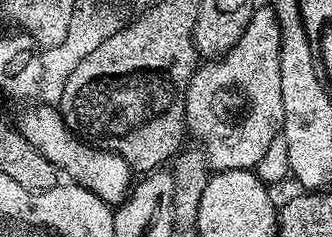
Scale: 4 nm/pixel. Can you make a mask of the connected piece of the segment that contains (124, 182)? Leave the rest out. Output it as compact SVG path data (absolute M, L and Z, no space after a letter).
M32 103L27 106L28 109L20 117L18 128L21 135L27 139L32 146L38 151L42 151L42 155L46 155L46 159L50 159L50 163L54 163L57 170L61 174L69 173L71 180L77 185L86 187L94 195L98 195L102 200L108 202L109 205L115 207L128 196L134 184L134 171L126 163L126 159L122 159L113 153L107 153L101 149L72 133L66 127L66 123L60 118L60 110L55 104L52 105L36 105L40 103Z

